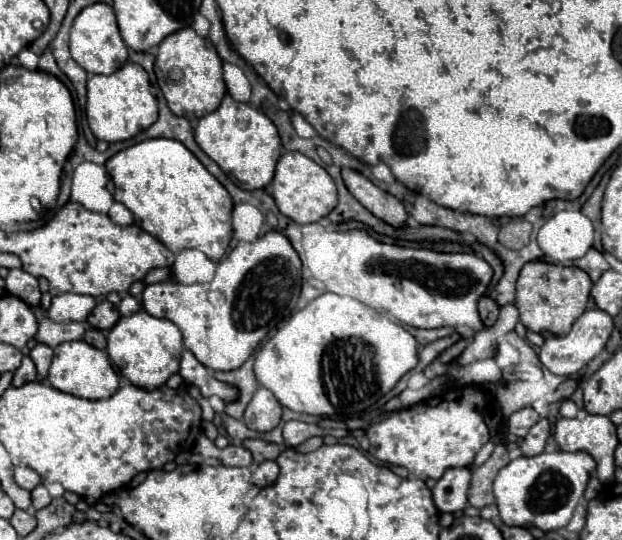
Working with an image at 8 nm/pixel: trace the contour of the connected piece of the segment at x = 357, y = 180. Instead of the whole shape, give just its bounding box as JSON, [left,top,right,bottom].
[343,168,407,228]

